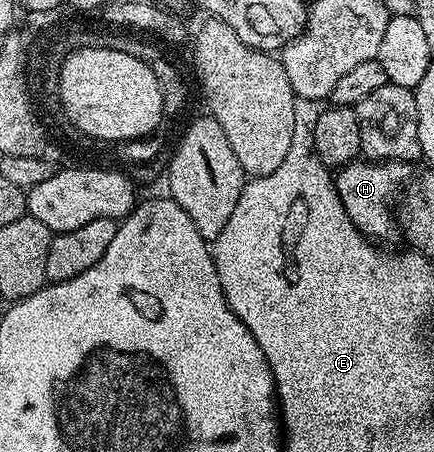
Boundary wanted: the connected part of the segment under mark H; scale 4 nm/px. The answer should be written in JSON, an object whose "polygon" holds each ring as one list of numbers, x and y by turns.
{"polygon":[[358,159,349,165,342,165,336,170,337,194,351,223,355,223,355,227,360,231,362,237,377,242,387,240,392,235,393,229,395,233,395,202,402,196,406,186,410,184,409,169,410,166,404,161]]}

